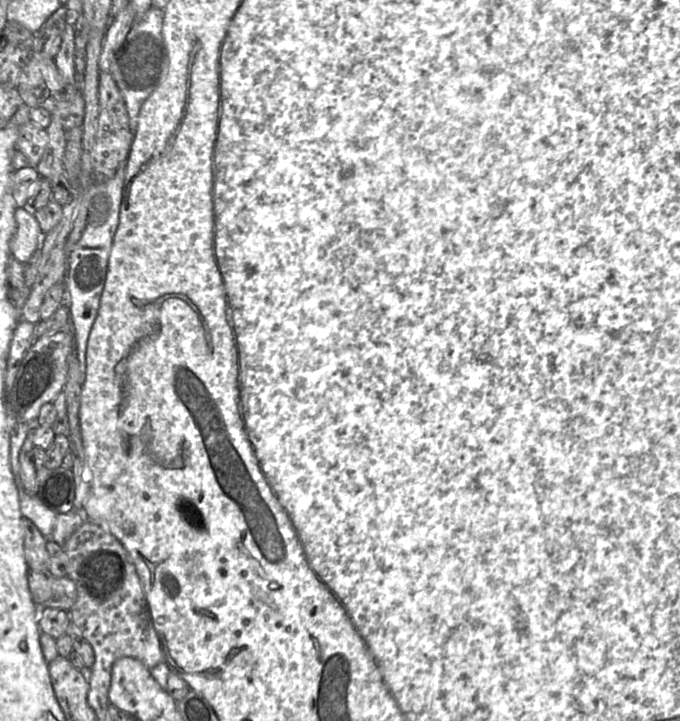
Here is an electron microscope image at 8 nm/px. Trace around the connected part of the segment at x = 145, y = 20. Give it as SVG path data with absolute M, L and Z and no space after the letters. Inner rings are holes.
M151 7L137 18L128 32L126 39L114 57L110 74L118 86L129 115L129 125L135 134L142 105L155 89L165 59L163 40L164 11Z

